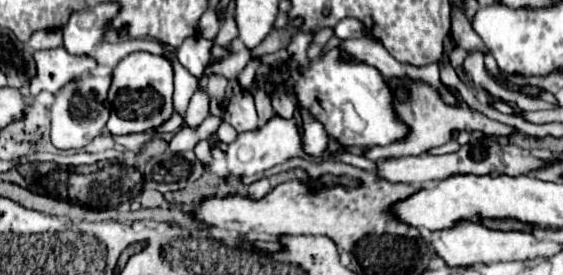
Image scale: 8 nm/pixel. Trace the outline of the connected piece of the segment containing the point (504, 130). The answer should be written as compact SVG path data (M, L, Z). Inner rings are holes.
M387 78L385 80L391 94L393 94L393 112L397 114L397 118L409 128L409 134L401 140L401 142L393 142L389 146L373 146L369 150L365 150L365 158L377 162L377 160L385 160L385 158L399 158L399 156L417 156L417 154L425 154L427 150L435 148L435 146L443 146L447 142L453 140L453 132L483 132L489 136L509 136L515 134L517 130L513 126L501 124L497 120L487 118L485 114L481 114L479 110L471 108L463 96L459 94L457 88L449 88L453 90L453 94L457 94L457 106L449 106L445 102L441 102L441 94L437 94L437 90L433 90L433 86L425 86L425 82L409 82L409 78ZM397 88L405 88L407 90L407 98L399 100L397 98Z

